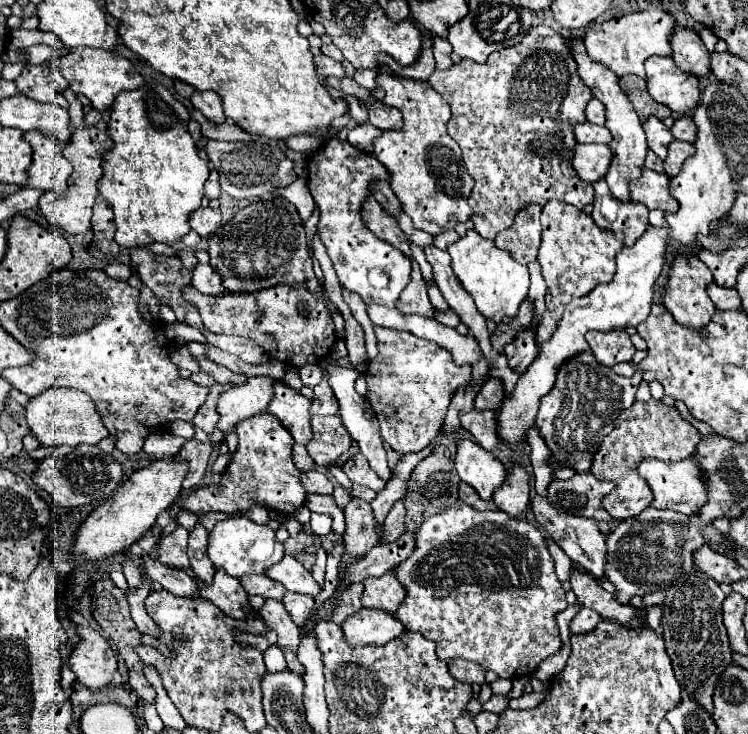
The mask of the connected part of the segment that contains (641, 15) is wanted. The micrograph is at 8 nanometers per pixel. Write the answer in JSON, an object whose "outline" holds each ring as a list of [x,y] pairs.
{"outline":[[[647,9],[647,11],[635,11],[627,13],[619,19],[609,19],[601,25],[593,25],[587,29],[583,41],[587,47],[587,53],[597,59],[599,63],[605,63],[611,67],[619,77],[625,75],[637,75],[645,77],[643,61],[651,55],[671,55],[669,47],[669,35],[673,33],[675,19],[661,9]]]}

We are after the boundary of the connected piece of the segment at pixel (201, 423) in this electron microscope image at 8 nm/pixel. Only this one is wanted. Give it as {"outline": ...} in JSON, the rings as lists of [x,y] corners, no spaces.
{"outline":[[[221,383],[213,385],[213,387],[209,389],[209,395],[207,395],[205,405],[203,405],[203,407],[201,407],[201,411],[195,415],[193,425],[201,427],[201,429],[208,434],[212,433],[213,429],[217,427],[217,421],[219,421],[219,413],[217,413],[217,401],[219,401],[219,397],[221,397],[225,391],[229,391],[229,389],[231,389],[229,385],[221,385]]]}

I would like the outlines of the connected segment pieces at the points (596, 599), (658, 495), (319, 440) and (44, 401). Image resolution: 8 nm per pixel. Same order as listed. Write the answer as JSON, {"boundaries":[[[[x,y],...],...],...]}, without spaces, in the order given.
{"boundaries":[[[[573,569],[569,581],[571,581],[573,593],[577,595],[577,601],[583,607],[597,611],[603,619],[615,619],[623,627],[627,627],[633,617],[645,619],[643,611],[637,611],[635,607],[625,607],[625,605],[617,603],[617,599],[609,591],[605,591],[597,583],[597,579],[593,579],[591,575],[581,573],[579,569]]],[[[641,459],[637,463],[639,475],[649,483],[653,491],[653,503],[651,507],[655,509],[671,509],[679,511],[683,515],[693,515],[701,509],[701,503],[707,501],[707,493],[703,487],[703,473],[699,469],[697,459],[681,459],[677,463],[667,463],[661,459]]],[[[313,415],[311,417],[313,437],[307,443],[307,451],[313,461],[321,467],[335,463],[341,453],[347,453],[351,447],[351,437],[345,431],[341,419],[337,415]]],[[[47,389],[39,393],[27,403],[25,417],[37,441],[47,447],[59,447],[59,445],[77,447],[79,443],[97,445],[101,439],[109,435],[109,431],[101,423],[101,417],[97,415],[97,411],[93,411],[93,401],[89,399],[89,395],[77,389]]]]}

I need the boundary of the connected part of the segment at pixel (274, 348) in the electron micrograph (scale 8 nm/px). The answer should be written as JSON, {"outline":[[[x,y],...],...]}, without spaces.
{"outline":[[[275,285],[247,295],[217,295],[217,297],[199,295],[195,287],[187,287],[183,295],[185,299],[189,299],[189,303],[197,307],[197,311],[201,311],[203,325],[211,333],[237,333],[247,339],[253,339],[265,349],[269,357],[287,361],[295,367],[317,361],[319,355],[315,353],[315,349],[323,341],[333,343],[333,323],[329,309],[321,301],[319,293],[309,291],[305,287]]]}

